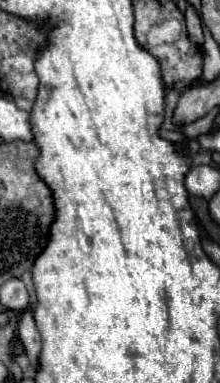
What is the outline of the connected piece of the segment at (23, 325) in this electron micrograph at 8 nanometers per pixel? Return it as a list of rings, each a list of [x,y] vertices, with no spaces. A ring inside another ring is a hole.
[[[25,311],[19,319],[19,339],[25,345],[25,353],[31,361],[31,365],[37,367],[37,357],[39,357],[39,351],[41,351],[41,337],[37,333],[35,319],[33,319],[31,311]]]

